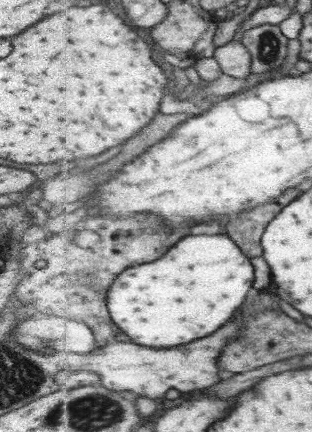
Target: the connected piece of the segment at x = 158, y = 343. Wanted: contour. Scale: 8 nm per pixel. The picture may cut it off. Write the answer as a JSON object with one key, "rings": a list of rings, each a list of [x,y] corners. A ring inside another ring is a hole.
{"rings":[[[227,235],[187,237],[157,263],[123,271],[109,291],[113,321],[141,345],[165,349],[209,337],[235,317],[256,281],[252,259]]]}

